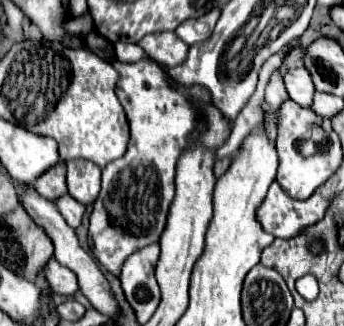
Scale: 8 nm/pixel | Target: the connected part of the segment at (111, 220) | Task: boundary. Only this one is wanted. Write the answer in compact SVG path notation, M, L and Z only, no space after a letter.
M149 57L141 59L137 63L113 61L113 65L117 67L117 71L121 75L115 93L127 113L129 127L131 127L131 139L129 139L127 153L103 169L101 195L99 195L99 201L95 201L95 207L91 213L89 239L91 239L93 257L109 273L119 277L125 259L133 251L157 241L165 229L167 213L169 213L169 207L175 197L175 173L177 173L179 155L193 141L209 151L219 149L229 139L233 123L227 117L223 117L221 111L213 105L213 101L209 99L209 91L205 87L183 87L183 89L177 87L173 83L171 75L165 71L165 67L161 67L161 63L157 63Z

